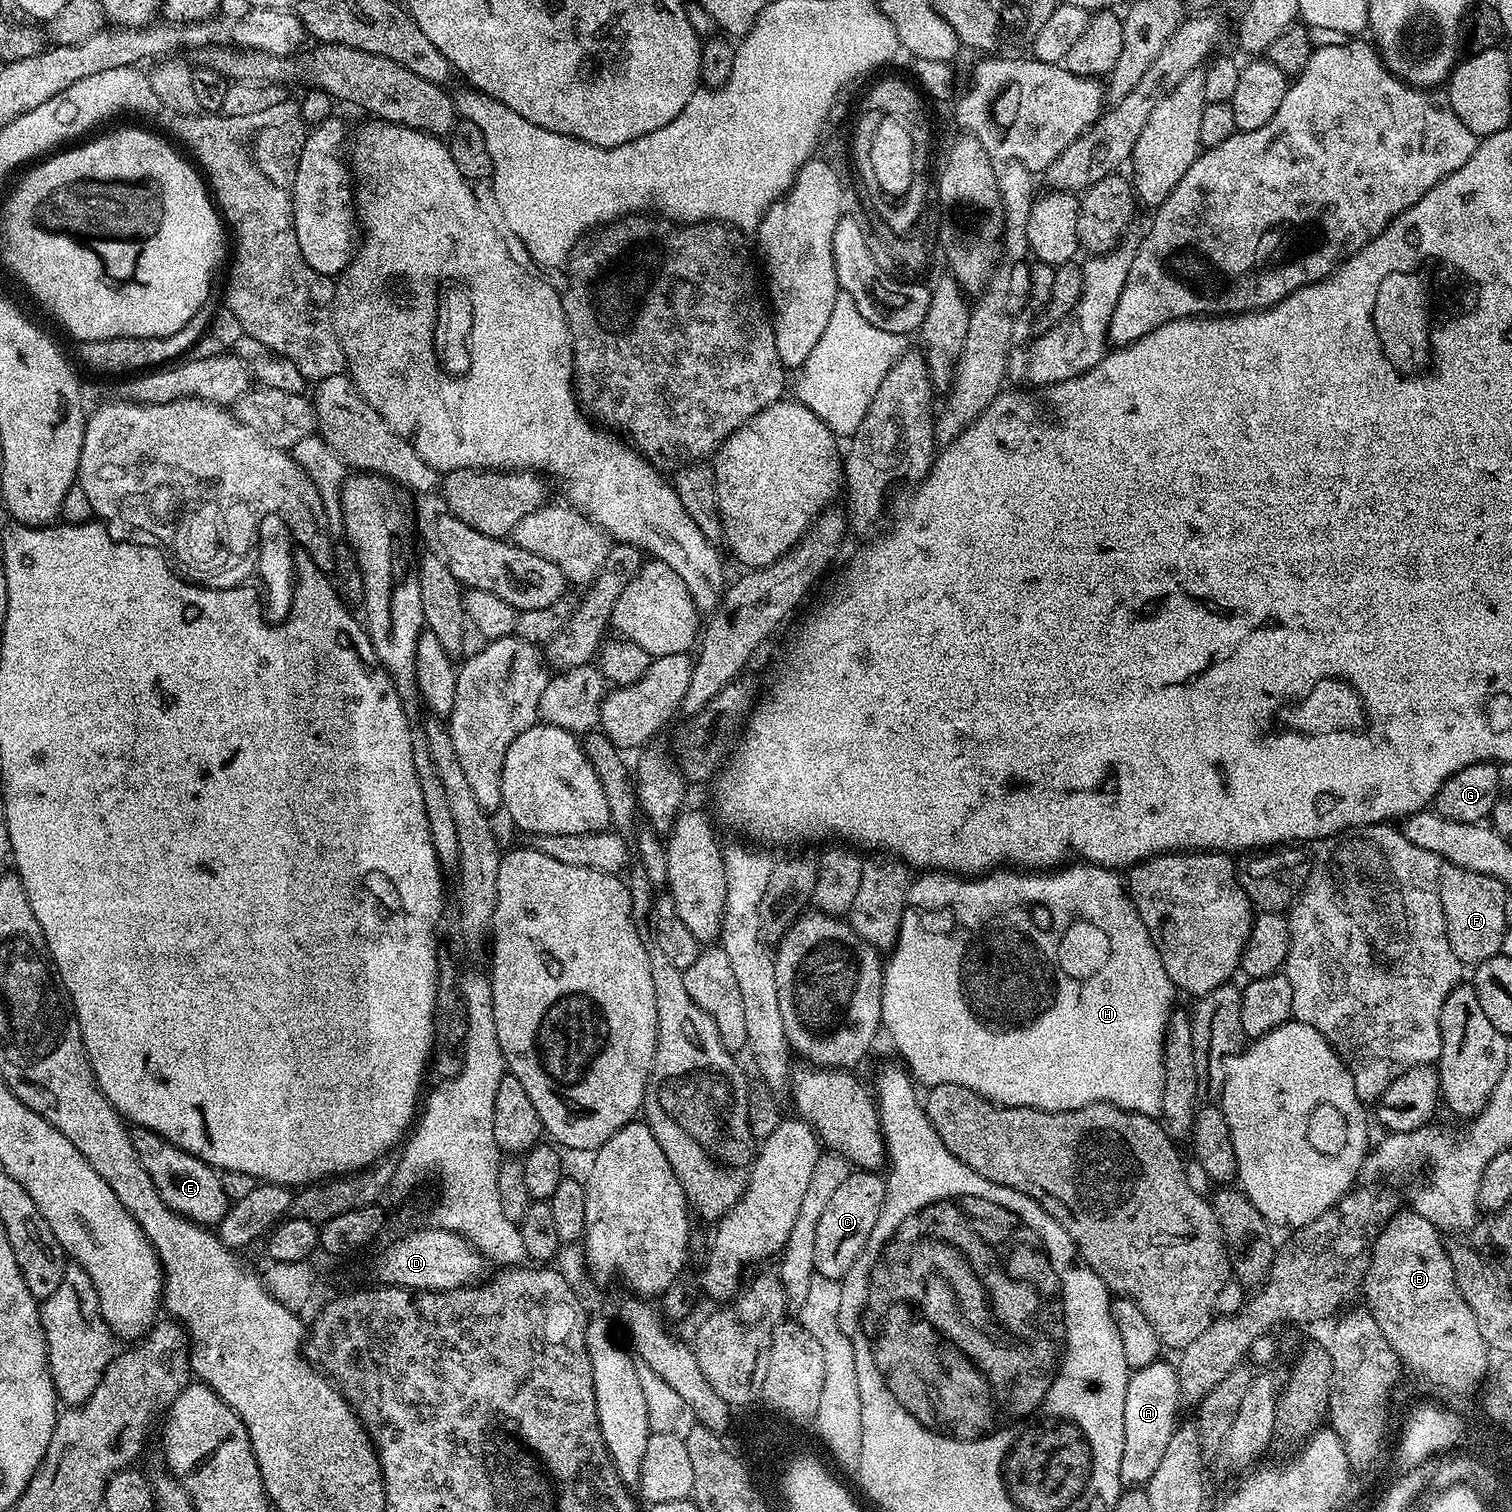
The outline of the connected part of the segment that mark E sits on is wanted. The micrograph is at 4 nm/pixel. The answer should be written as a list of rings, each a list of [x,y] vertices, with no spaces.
[[[133,1127],[131,1134],[134,1150],[146,1174],[150,1174],[162,1202],[166,1202],[166,1206],[170,1206],[170,1210],[174,1210],[179,1216],[184,1216],[196,1224],[219,1225],[229,1210],[230,1202],[222,1190],[217,1169],[194,1154],[174,1146],[169,1140],[148,1128]]]

